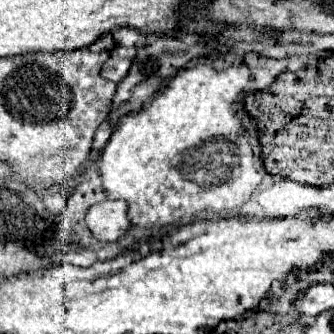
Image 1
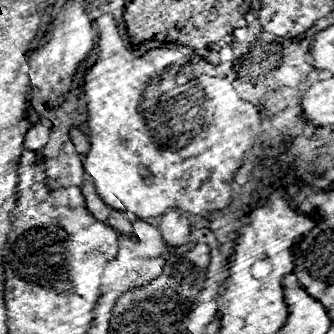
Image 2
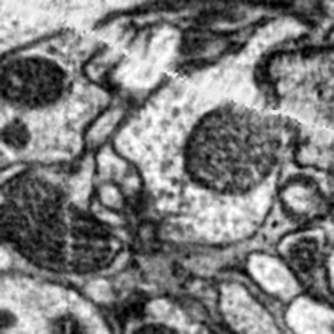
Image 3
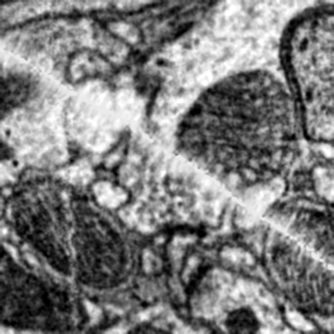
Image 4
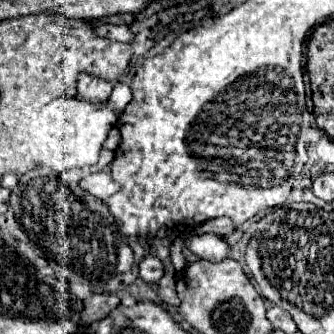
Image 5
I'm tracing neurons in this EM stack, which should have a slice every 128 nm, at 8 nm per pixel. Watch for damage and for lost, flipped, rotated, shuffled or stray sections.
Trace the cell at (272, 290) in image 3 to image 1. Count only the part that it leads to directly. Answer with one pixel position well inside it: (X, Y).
(320, 297)

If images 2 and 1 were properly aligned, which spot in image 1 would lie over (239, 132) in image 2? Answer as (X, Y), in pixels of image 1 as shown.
(228, 222)

